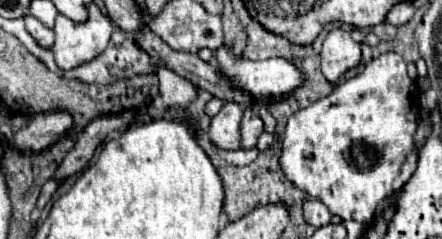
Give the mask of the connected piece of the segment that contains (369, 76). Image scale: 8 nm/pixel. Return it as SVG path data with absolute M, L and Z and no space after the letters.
M387 52L373 58L365 72L339 84L335 92L323 100L317 100L305 110L295 112L285 130L281 166L287 178L305 190L311 198L321 200L331 214L341 220L373 220L375 208L381 200L393 194L393 180L401 172L405 158L413 152L413 134L419 118L417 86L407 76L405 62L399 54Z

